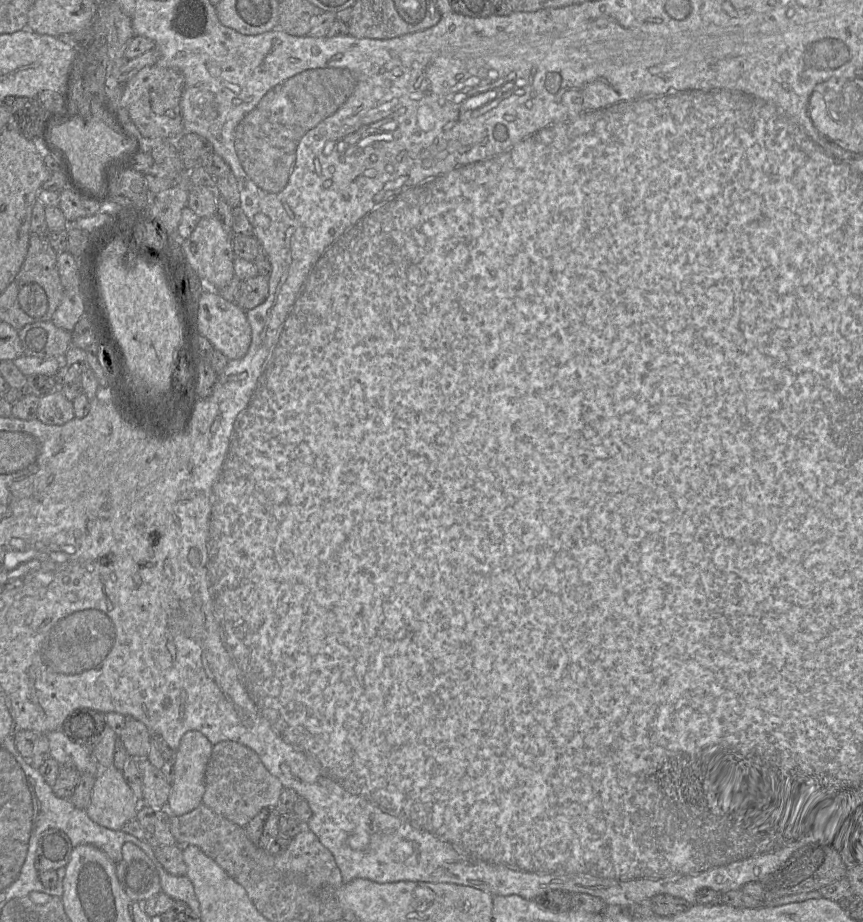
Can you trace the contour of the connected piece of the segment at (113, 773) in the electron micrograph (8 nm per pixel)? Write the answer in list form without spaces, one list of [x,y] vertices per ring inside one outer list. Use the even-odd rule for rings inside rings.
[[[114,765],[101,768],[93,786],[90,803],[85,809],[89,818],[105,828],[121,830],[126,822],[136,819],[138,808],[139,803],[126,783],[122,771]]]

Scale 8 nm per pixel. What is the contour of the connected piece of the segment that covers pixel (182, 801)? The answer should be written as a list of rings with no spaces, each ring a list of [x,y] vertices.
[[[200,731],[186,732],[175,753],[174,779],[167,803],[170,815],[181,816],[203,804],[205,772],[213,745]]]

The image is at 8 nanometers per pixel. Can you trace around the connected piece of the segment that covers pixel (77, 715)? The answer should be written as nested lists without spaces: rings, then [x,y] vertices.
[[[78,708],[65,719],[62,731],[71,741],[92,754],[107,725],[105,715],[93,709]]]

